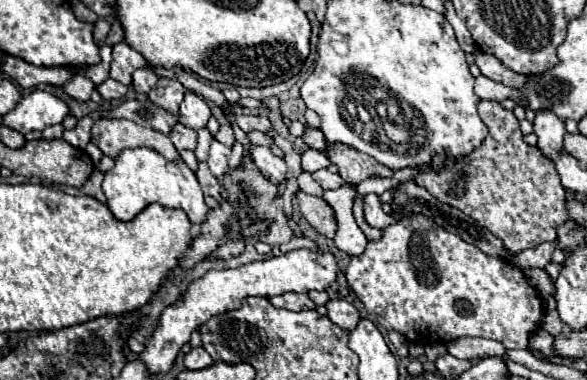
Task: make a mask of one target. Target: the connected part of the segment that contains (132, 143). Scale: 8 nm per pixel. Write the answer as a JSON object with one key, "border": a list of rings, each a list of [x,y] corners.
{"border":[[[99,119],[91,129],[91,143],[111,159],[127,147],[151,147],[165,159],[179,159],[179,153],[167,135],[129,119]]]}

